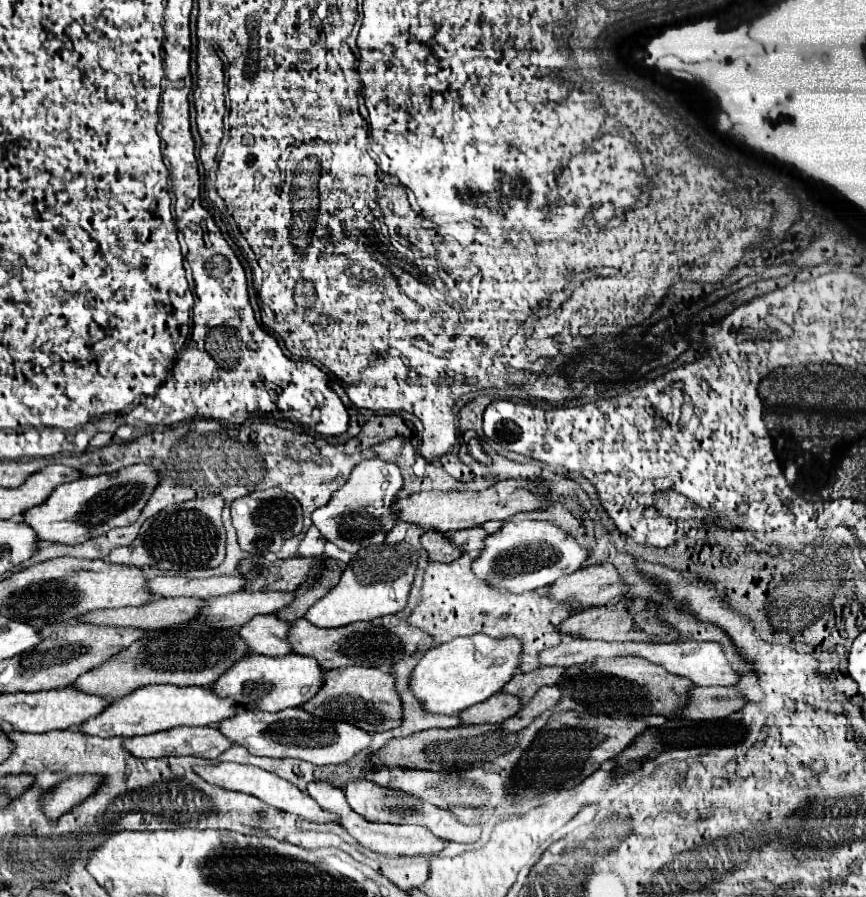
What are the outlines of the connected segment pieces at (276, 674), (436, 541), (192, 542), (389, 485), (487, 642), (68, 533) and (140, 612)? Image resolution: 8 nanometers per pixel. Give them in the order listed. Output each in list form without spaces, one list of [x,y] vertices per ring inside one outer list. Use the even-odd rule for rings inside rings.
[[[250,654],[238,660],[220,680],[212,686],[218,696],[230,696],[246,710],[266,710],[266,712],[280,712],[286,708],[296,708],[308,702],[324,684],[324,670],[314,658],[288,654],[288,656],[258,656]]]
[[[428,530],[422,536],[422,546],[432,562],[454,562],[462,556],[462,548],[448,542],[448,534],[440,534],[438,530]]]
[[[210,494],[206,498],[196,498],[188,500],[176,506],[168,506],[160,514],[148,518],[142,528],[140,528],[140,538],[136,538],[132,544],[122,546],[112,550],[108,556],[110,562],[114,564],[132,564],[138,568],[152,568],[156,566],[158,570],[198,570],[198,568],[216,568],[222,564],[226,556],[226,530],[222,524],[222,508],[224,508],[224,498],[218,494]]]
[[[380,458],[362,460],[354,470],[348,482],[332,494],[330,502],[312,514],[312,522],[320,528],[322,536],[328,542],[334,542],[338,548],[346,552],[358,552],[364,546],[384,542],[386,534],[398,524],[396,514],[392,514],[392,502],[398,500],[402,490],[402,474],[394,462],[386,462]]]
[[[474,634],[434,646],[426,652],[410,678],[412,692],[424,702],[430,714],[460,714],[500,692],[516,674],[522,656],[522,642],[516,636],[488,638]]]
[[[134,464],[134,466],[122,468],[122,470],[112,472],[112,474],[102,474],[102,476],[84,476],[76,482],[68,482],[68,484],[58,486],[42,506],[28,510],[24,514],[24,520],[36,530],[38,538],[44,542],[70,544],[70,546],[82,544],[90,538],[102,536],[104,532],[108,532],[112,528],[134,524],[158,484],[160,484],[160,470],[156,470],[156,466],[148,466],[148,464]]]
[[[158,598],[140,608],[94,610],[80,616],[80,622],[98,626],[130,626],[140,630],[162,630],[182,622],[190,622],[204,610],[206,600],[200,598]]]

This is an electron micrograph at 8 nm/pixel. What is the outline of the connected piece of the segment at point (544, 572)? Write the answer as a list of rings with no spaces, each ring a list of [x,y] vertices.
[[[510,520],[502,530],[486,538],[486,548],[474,560],[472,570],[490,586],[514,594],[538,590],[554,584],[560,576],[580,570],[590,558],[590,550],[580,546],[566,530],[542,520]]]

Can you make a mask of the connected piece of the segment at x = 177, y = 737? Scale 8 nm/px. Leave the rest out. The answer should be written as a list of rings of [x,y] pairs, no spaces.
[[[172,728],[150,736],[126,738],[124,748],[138,758],[162,758],[162,756],[198,756],[218,758],[232,746],[218,728]]]

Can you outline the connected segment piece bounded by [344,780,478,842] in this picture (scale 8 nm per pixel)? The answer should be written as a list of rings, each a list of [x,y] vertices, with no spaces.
[[[354,780],[354,782],[348,782],[344,792],[346,792],[348,804],[352,806],[352,810],[358,812],[362,818],[368,818],[368,822],[420,824],[420,826],[428,828],[432,834],[436,834],[438,838],[446,838],[450,842],[476,842],[478,840],[478,834],[474,832],[474,828],[468,824],[462,824],[450,810],[442,810],[442,808],[428,804],[420,798],[414,798],[402,790],[384,788],[374,782],[368,782],[368,780]]]

